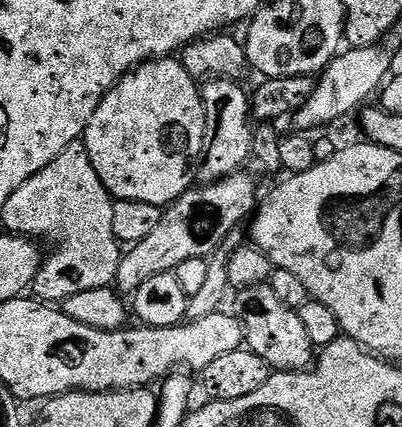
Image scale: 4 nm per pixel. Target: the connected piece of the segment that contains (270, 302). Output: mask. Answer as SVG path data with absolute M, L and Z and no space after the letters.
M270 282L242 288L238 295L238 314L243 324L246 350L257 353L257 357L275 371L302 371L312 366L313 348L305 334L305 325L301 325L298 311L289 309L289 305L282 303L277 293L273 293Z

